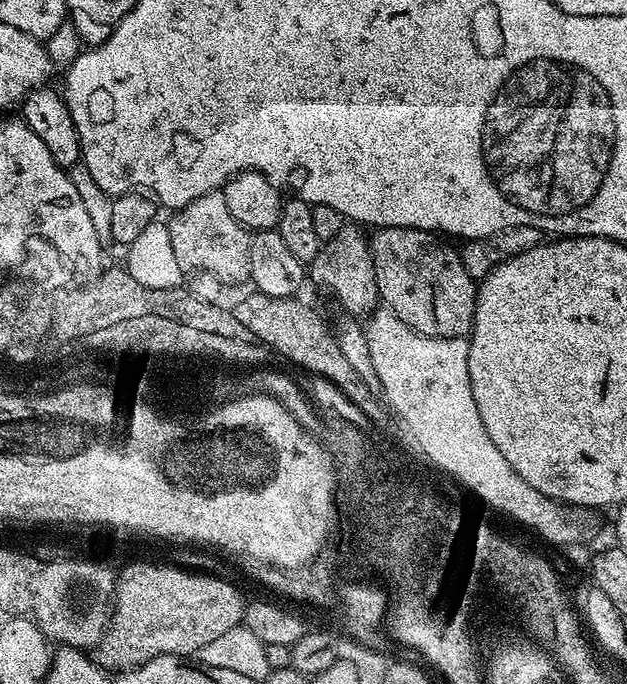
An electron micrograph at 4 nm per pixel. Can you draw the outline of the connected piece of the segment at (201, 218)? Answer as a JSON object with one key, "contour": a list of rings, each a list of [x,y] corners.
{"contour":[[[213,190],[202,194],[202,198],[190,202],[173,216],[176,217],[167,221],[170,246],[174,246],[174,258],[178,258],[181,270],[192,274],[206,271],[214,274],[226,286],[249,283],[252,237],[249,229],[239,224],[234,214],[230,214],[223,191]]]}

